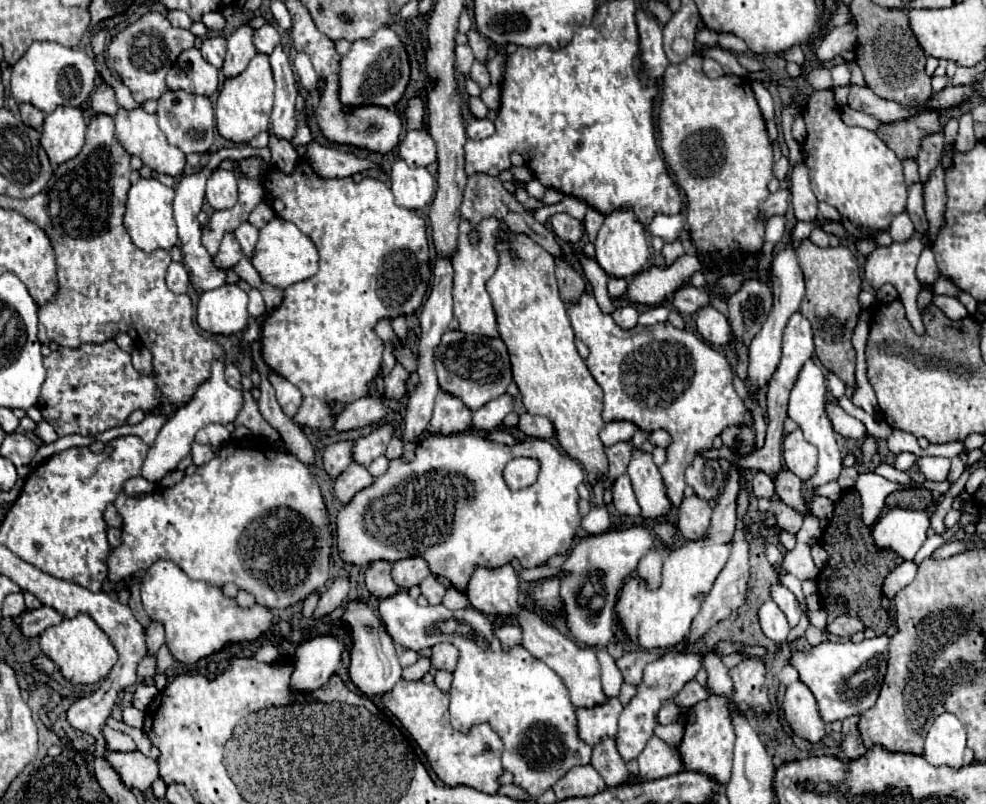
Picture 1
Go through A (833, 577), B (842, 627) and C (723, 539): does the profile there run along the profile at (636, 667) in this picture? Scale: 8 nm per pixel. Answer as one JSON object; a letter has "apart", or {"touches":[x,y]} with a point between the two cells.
{"A":"apart","B":"apart","C":{"touches":[649,649]}}

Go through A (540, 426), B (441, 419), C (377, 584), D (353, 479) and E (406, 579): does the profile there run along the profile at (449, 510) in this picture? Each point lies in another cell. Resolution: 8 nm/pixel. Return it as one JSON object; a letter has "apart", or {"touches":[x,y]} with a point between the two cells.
{"A":{"touches":[537,438]},"B":{"touches":[447,434]},"C":{"touches":[380,559]},"D":{"touches":[358,492]},"E":{"touches":[417,556]}}

